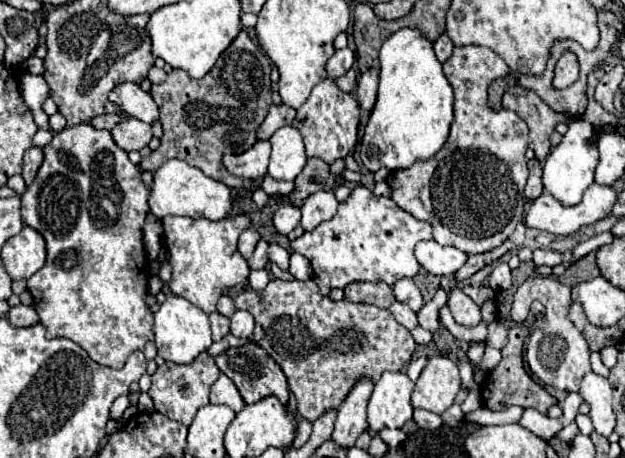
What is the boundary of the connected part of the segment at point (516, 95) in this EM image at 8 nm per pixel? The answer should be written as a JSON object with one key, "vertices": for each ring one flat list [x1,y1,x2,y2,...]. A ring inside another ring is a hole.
{"vertices":[[520,86,510,88,502,96,502,108,516,112,530,130,528,146,536,152,536,160,546,160,550,152,550,134,558,122,570,122,566,114,558,114,548,104,544,104,532,90,524,90]]}

